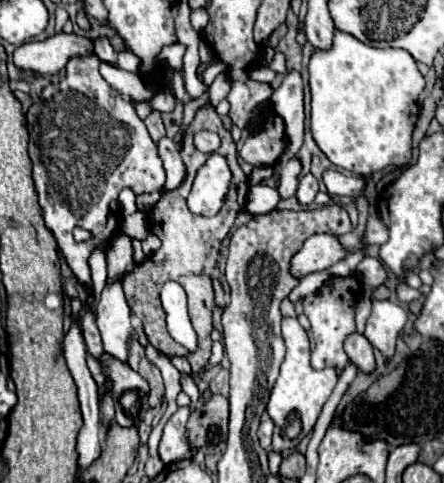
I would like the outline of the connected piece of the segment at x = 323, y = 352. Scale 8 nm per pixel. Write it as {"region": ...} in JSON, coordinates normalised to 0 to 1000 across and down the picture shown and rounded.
{"region":[[[802,569],[752,573],[739,586],[730,586],[716,607],[685,615],[685,648],[698,660],[703,698],[707,698],[707,723],[703,723],[703,760],[707,764],[725,764],[725,760],[775,764],[775,756],[788,747],[770,723],[770,710],[797,685],[797,636],[815,607],[811,590],[815,586]]]}

